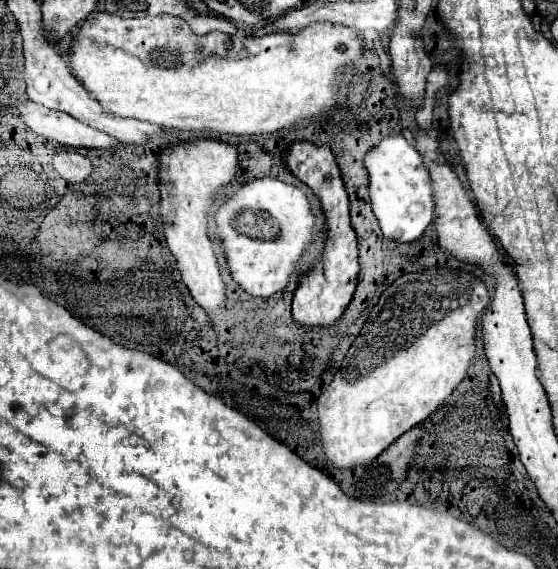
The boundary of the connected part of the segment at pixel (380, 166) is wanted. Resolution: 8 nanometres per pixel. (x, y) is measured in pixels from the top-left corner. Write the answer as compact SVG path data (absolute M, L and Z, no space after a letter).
M388 135L366 153L362 165L368 171L368 195L382 235L398 243L416 241L434 219L430 175L416 149L402 135Z

